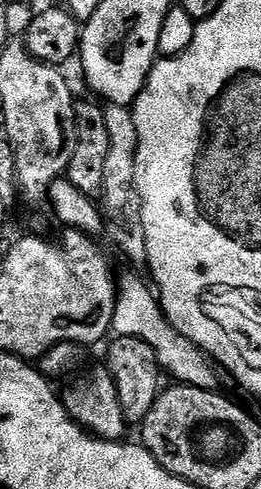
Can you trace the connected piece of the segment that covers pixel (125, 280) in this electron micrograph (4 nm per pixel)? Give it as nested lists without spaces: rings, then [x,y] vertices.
[[[135,274],[118,275],[112,331],[121,338],[145,340],[145,344],[149,344],[149,348],[157,352],[160,367],[166,373],[168,370],[175,377],[172,379],[176,383],[202,386],[204,390],[218,391],[220,371],[213,365],[208,354],[199,347],[196,339],[181,336],[171,327],[171,322],[163,312],[156,291],[150,285],[148,286]]]

